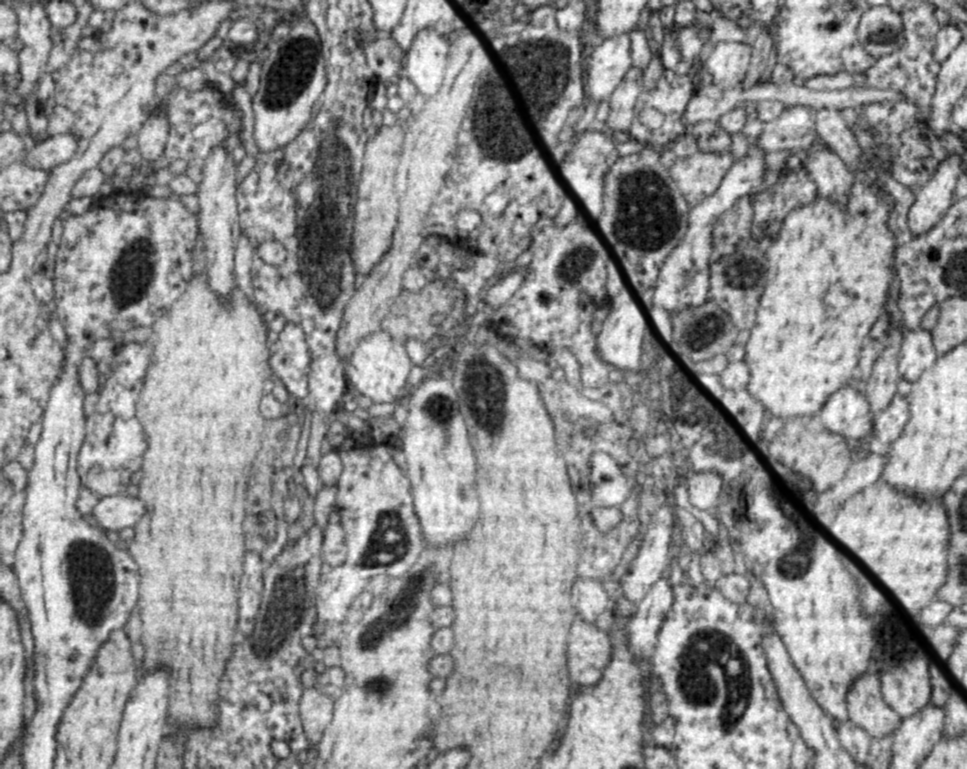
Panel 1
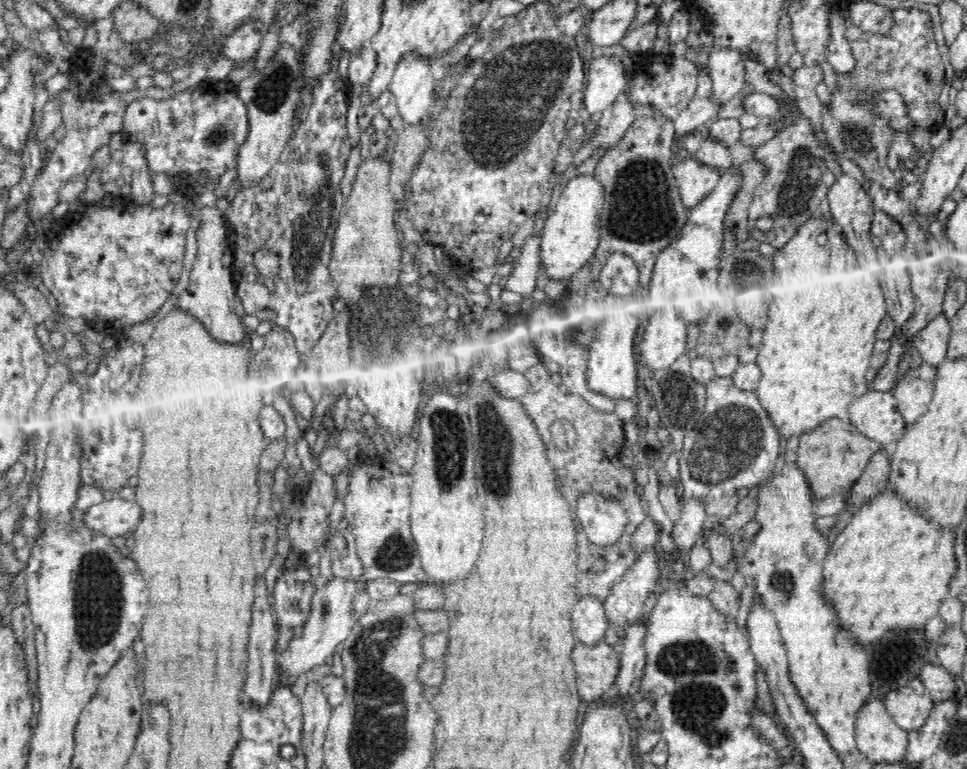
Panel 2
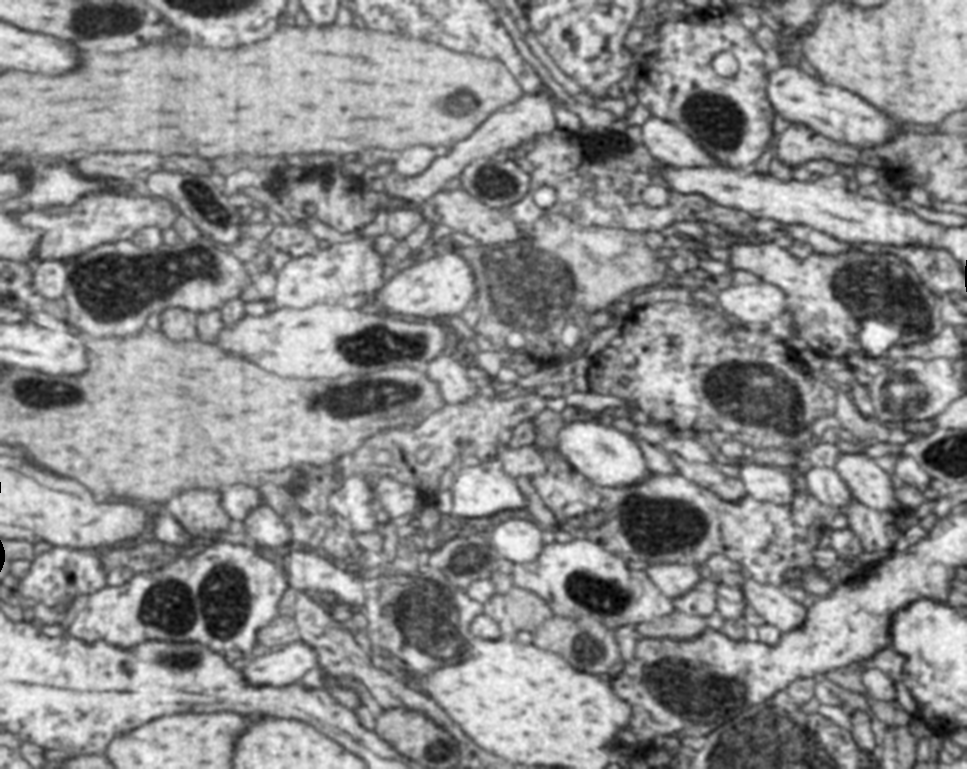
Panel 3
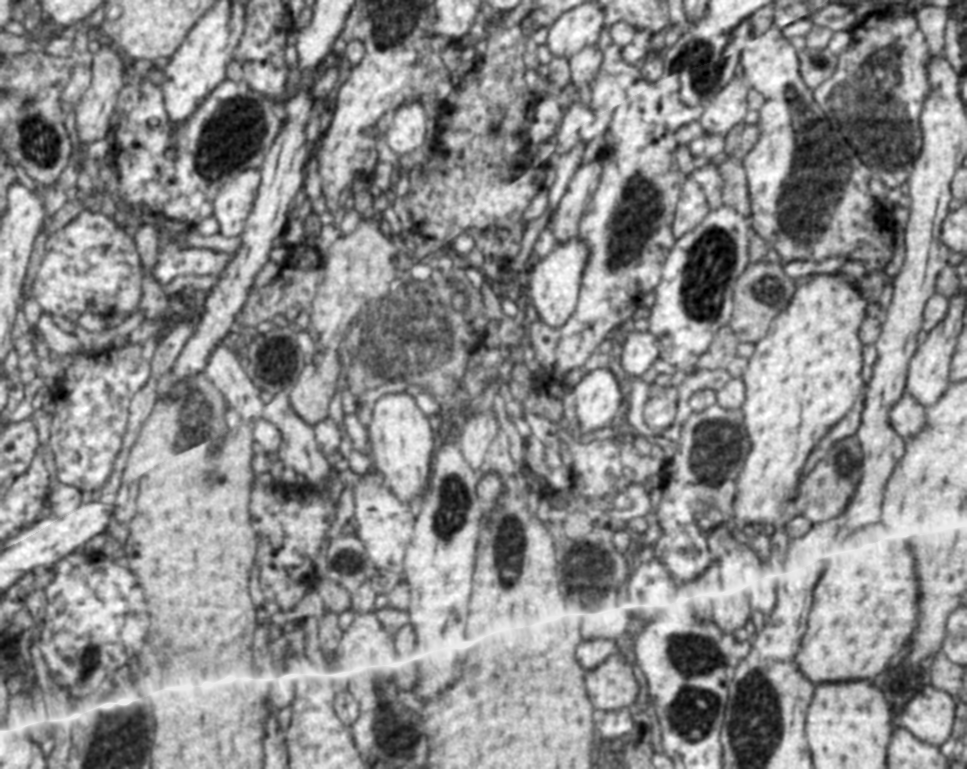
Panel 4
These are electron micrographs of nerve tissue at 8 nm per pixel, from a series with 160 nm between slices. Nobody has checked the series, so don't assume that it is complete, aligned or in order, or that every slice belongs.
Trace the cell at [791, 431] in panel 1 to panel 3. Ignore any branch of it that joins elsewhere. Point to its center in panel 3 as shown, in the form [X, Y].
[411, 735]

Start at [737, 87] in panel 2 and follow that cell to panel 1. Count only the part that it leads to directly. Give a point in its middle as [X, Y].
[729, 61]

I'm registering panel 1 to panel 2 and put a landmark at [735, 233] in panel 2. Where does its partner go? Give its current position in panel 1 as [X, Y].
[735, 238]

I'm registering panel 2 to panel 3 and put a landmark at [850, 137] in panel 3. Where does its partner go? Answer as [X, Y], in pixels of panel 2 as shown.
[253, 0]

